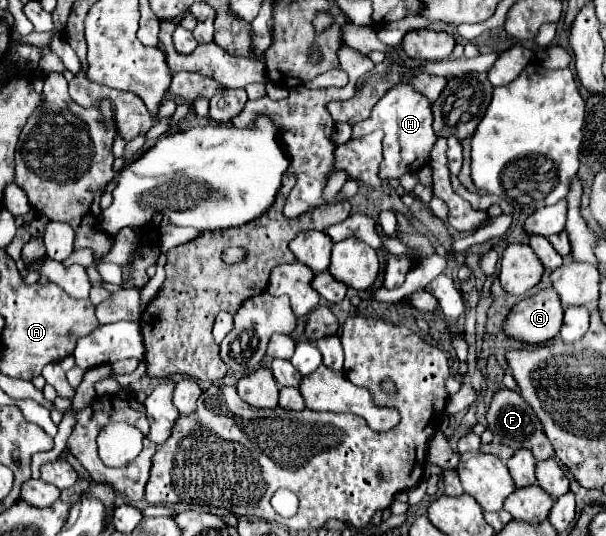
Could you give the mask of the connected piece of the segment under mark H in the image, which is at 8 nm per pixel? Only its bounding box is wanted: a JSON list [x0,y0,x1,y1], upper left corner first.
[352,82,436,178]

